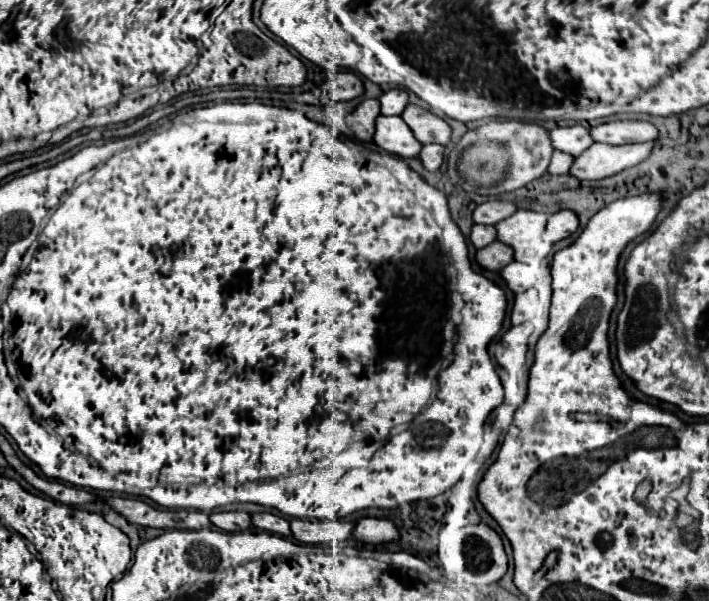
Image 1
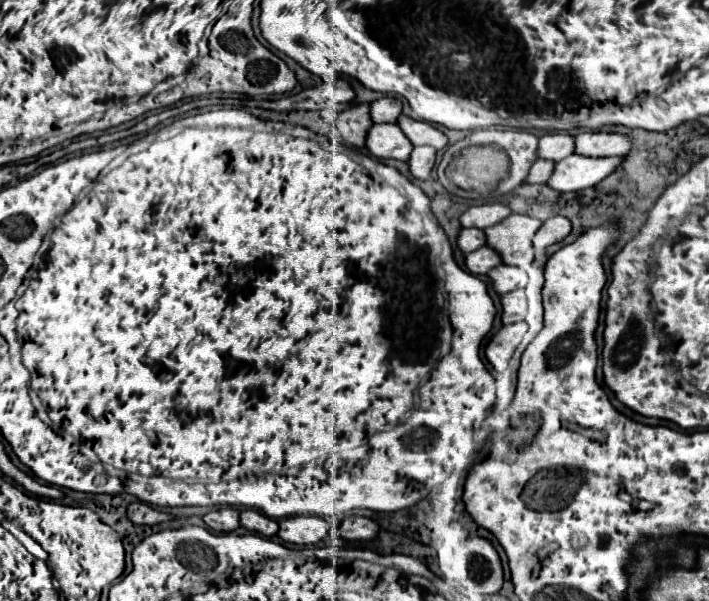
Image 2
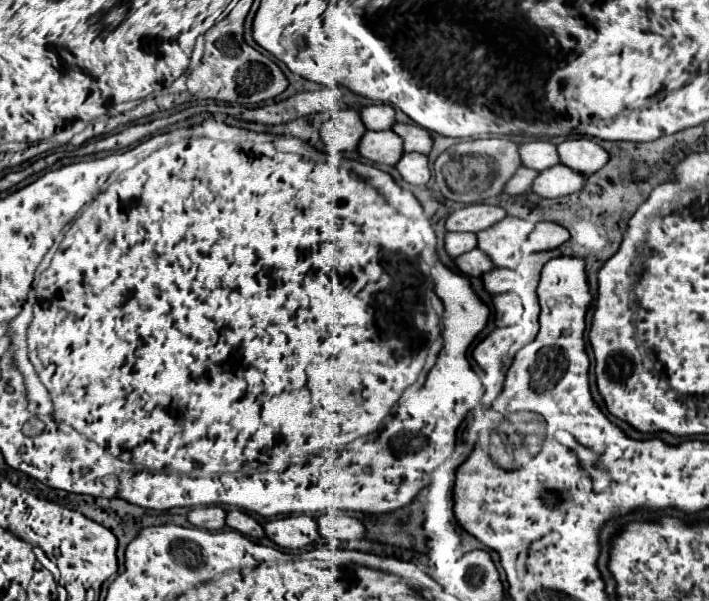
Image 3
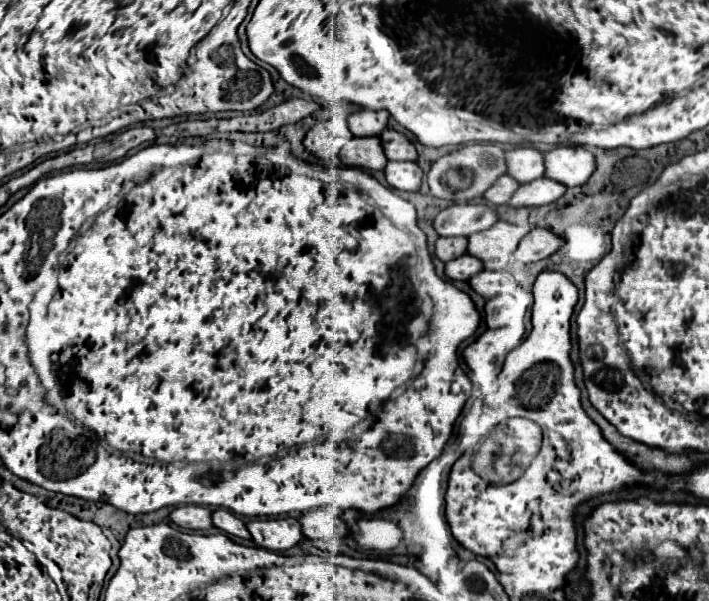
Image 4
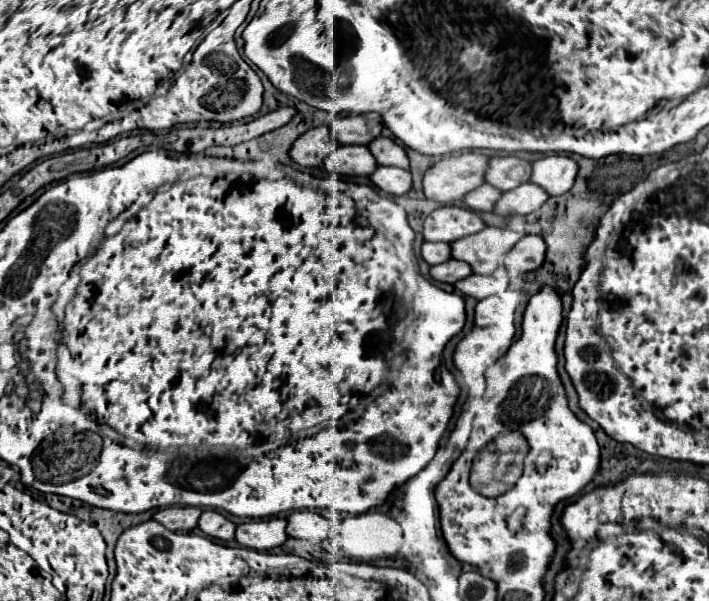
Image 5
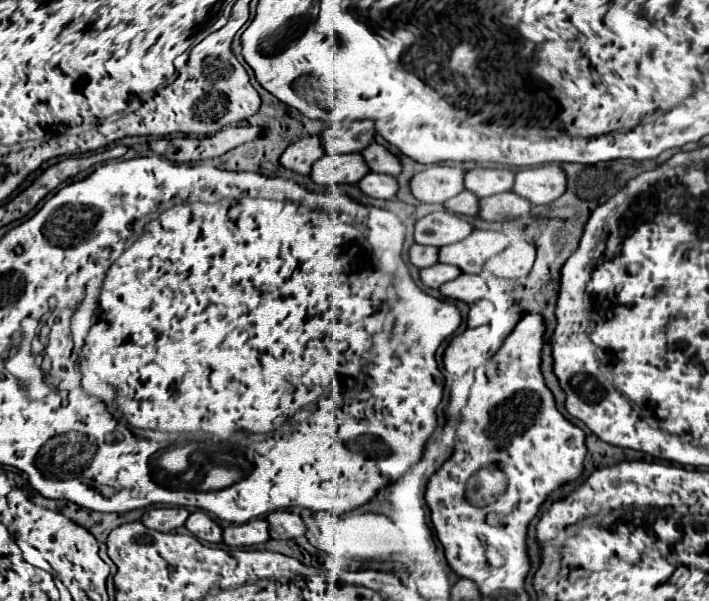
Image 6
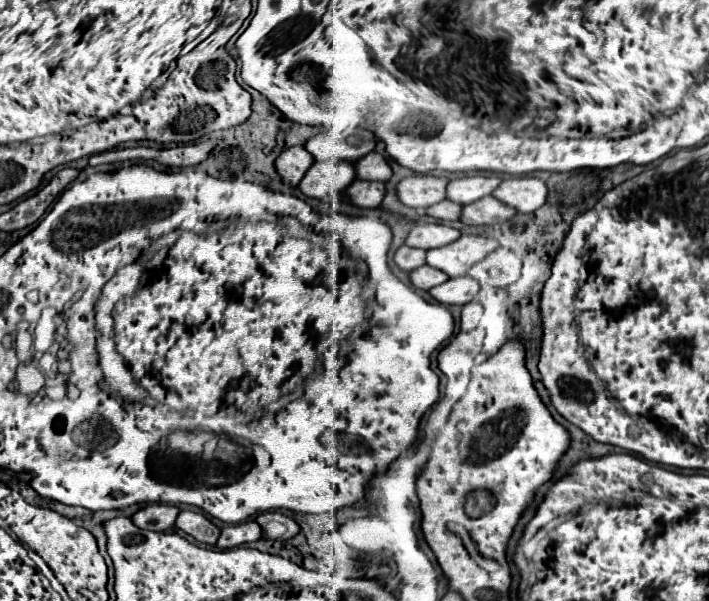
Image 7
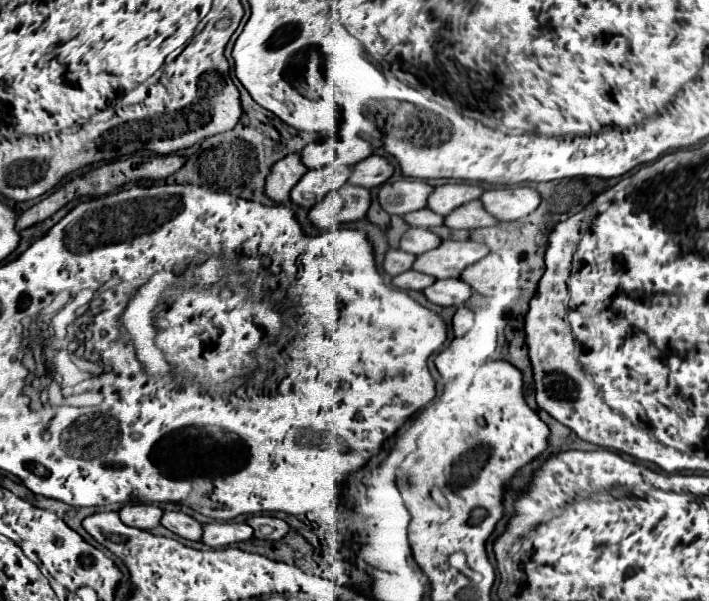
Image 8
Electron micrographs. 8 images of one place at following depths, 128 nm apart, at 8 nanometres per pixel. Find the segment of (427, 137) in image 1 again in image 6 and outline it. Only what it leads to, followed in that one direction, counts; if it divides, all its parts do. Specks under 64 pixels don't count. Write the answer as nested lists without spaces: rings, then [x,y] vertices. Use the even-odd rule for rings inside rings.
[[[372,142],[364,152],[362,152],[364,160],[366,160],[366,166],[370,172],[376,172],[376,174],[388,174],[388,176],[398,176],[402,166],[400,166],[400,160],[390,154],[384,146]]]

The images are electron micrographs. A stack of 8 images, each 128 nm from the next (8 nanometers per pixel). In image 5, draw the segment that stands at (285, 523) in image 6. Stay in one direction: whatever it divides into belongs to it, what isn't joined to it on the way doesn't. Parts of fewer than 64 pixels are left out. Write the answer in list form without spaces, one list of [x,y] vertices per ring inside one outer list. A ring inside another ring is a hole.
[[[292,512],[286,516],[288,520],[288,536],[290,538],[304,538],[304,540],[310,540],[310,542],[320,542],[322,538],[328,538],[330,536],[330,528],[332,524],[316,514],[316,512]]]

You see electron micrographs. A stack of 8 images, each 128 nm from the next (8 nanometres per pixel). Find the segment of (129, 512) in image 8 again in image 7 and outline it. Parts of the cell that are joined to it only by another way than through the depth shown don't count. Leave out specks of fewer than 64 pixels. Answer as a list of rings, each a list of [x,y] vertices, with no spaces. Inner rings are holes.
[[[148,504],[144,508],[140,508],[136,514],[132,514],[132,520],[138,528],[144,530],[156,530],[156,532],[166,532],[174,528],[176,516],[178,516],[178,508],[176,506],[168,506],[168,504]]]

